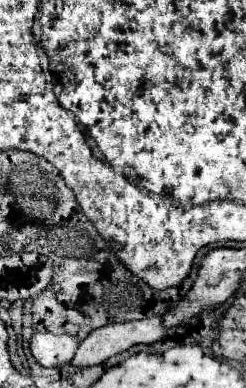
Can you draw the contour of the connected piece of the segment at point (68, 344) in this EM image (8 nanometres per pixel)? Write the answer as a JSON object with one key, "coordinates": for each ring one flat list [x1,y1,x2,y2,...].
{"coordinates":[[35,333,31,337,31,353,43,367,63,367,73,359,79,343,75,335]]}

